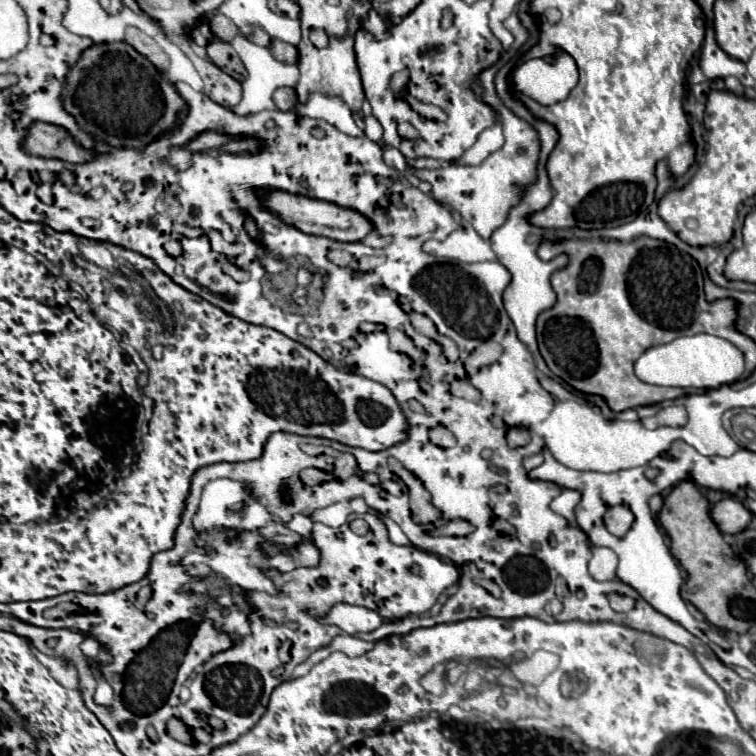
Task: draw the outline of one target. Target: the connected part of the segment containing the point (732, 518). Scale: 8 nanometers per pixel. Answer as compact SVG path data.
M727 496L727 498L721 498L717 504L711 506L711 518L721 532L737 534L749 526L753 516L745 508L743 502Z

